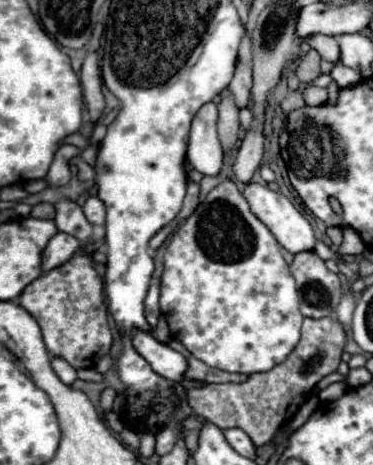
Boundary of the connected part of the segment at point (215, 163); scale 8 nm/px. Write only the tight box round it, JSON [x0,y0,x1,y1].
[188,103,222,175]

